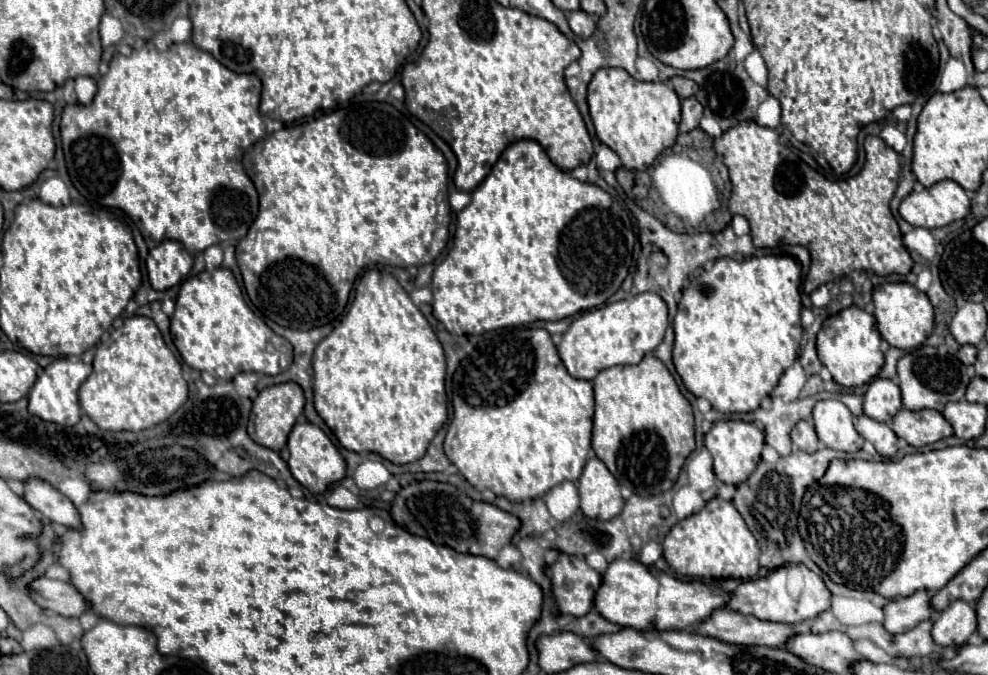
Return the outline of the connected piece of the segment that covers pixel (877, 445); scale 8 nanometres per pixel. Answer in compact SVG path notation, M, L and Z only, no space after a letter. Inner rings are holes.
M860 415L860 417L856 417L854 427L866 441L870 441L874 445L874 449L882 457L892 459L898 453L898 437L886 423L878 423L866 415Z

